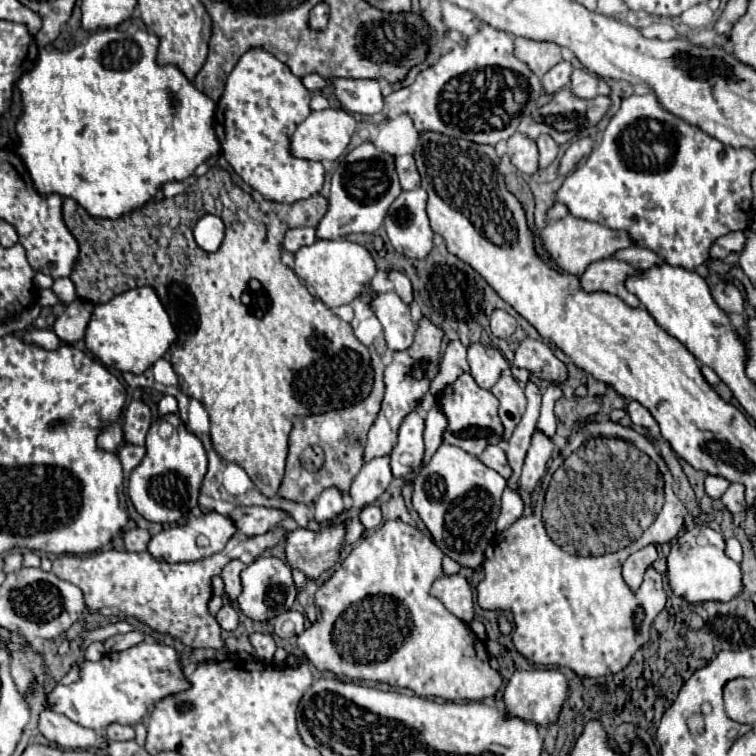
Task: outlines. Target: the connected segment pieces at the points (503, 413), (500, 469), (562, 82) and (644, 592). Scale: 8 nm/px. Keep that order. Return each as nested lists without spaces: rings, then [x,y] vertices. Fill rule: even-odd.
[[[503,375],[499,379],[499,383],[493,385],[491,393],[499,399],[499,417],[503,423],[503,441],[509,441],[509,437],[513,435],[515,427],[519,425],[521,417],[525,415],[527,409],[527,397],[521,389],[521,385],[517,383],[517,379]]]
[[[487,445],[485,451],[481,453],[481,463],[495,469],[499,475],[503,475],[505,479],[511,477],[511,467],[507,463],[507,457],[505,457],[505,451],[503,451],[503,445]]]
[[[567,61],[557,63],[557,65],[541,79],[545,91],[547,91],[547,93],[557,93],[559,89],[567,87],[567,85],[569,85],[569,79],[571,79],[571,71],[573,71],[571,63],[567,63]]]
[[[537,500],[535,511],[529,517],[521,517],[517,523],[497,533],[491,545],[485,551],[483,573],[485,579],[477,585],[477,603],[483,609],[499,609],[499,611],[513,611],[513,645],[515,649],[527,657],[531,663],[537,665],[561,665],[573,669],[579,677],[605,677],[623,671],[635,651],[647,643],[649,627],[653,619],[665,607],[665,591],[661,583],[661,575],[653,568],[646,571],[643,583],[637,591],[631,591],[629,585],[623,581],[619,551],[607,553],[601,557],[581,557],[567,553],[561,549],[547,533],[543,525],[542,508],[544,500]],[[643,609],[643,621],[637,629],[635,625],[635,611]]]

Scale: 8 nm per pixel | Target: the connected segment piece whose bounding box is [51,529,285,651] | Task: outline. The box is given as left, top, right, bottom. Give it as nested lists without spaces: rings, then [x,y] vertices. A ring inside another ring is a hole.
[[[275,529],[257,537],[233,535],[225,549],[213,553],[211,557],[189,561],[189,563],[165,563],[153,559],[149,553],[127,553],[127,551],[97,551],[91,555],[61,555],[53,561],[53,573],[77,585],[83,591],[85,605],[91,613],[101,613],[115,619],[137,619],[151,627],[153,631],[181,641],[185,647],[193,649],[223,649],[225,641],[221,637],[221,627],[217,619],[209,613],[209,599],[213,595],[213,577],[221,575],[225,565],[233,559],[251,565],[257,555],[265,549],[275,547],[285,529]]]

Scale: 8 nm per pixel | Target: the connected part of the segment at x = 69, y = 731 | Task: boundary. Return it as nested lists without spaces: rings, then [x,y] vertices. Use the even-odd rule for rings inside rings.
[[[43,709],[39,713],[39,731],[43,733],[45,739],[57,743],[59,747],[71,747],[71,749],[105,747],[105,739],[101,735],[95,735],[93,729],[85,729],[69,721],[65,715],[53,713],[51,709]]]

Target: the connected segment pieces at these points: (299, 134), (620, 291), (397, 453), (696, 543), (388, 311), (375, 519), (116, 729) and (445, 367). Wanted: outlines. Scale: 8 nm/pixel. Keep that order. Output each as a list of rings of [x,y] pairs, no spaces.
[[[343,109],[311,111],[291,137],[291,155],[309,161],[335,161],[347,149],[355,119]]]
[[[605,259],[589,265],[589,269],[581,275],[581,287],[585,291],[607,291],[621,297],[631,307],[641,307],[639,299],[625,287],[625,281],[635,275],[639,275],[639,271],[631,263],[619,259]]]
[[[409,413],[409,417],[405,417],[405,421],[401,423],[399,441],[391,451],[391,471],[395,477],[405,479],[423,463],[423,429],[425,419],[419,413]]]
[[[695,525],[693,529],[685,531],[671,543],[671,553],[667,555],[667,571],[669,571],[669,585],[671,591],[689,603],[699,601],[729,601],[741,593],[741,569],[739,563],[731,561],[725,555],[725,541],[723,535],[713,531],[707,525]]]
[[[377,293],[371,299],[371,311],[385,327],[385,341],[391,351],[403,351],[413,343],[415,325],[409,315],[409,305],[395,293]]]
[[[367,505],[367,507],[363,507],[361,513],[359,513],[359,521],[363,523],[363,527],[367,531],[375,529],[381,523],[381,509],[379,509],[379,505]]]
[[[109,725],[107,737],[113,741],[129,741],[135,739],[135,729],[131,725]]]
[[[451,341],[443,353],[441,359],[441,373],[433,379],[431,385],[431,393],[437,395],[439,391],[443,391],[447,385],[451,385],[453,381],[457,381],[457,377],[461,373],[469,371],[469,363],[467,363],[467,347],[461,341]]]

